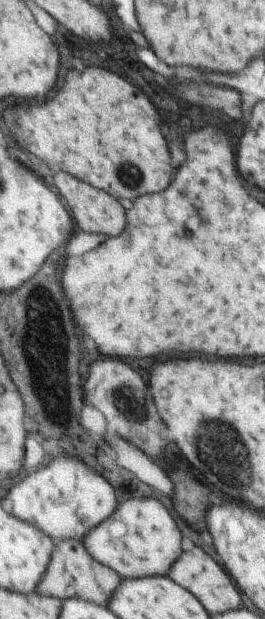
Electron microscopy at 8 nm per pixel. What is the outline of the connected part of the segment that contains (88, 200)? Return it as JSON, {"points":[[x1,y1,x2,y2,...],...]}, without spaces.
{"points":[[66,172,56,174,54,184,66,204,76,210,74,218,82,230,100,232,106,236,122,234,126,224,124,208,114,196,100,192]]}

